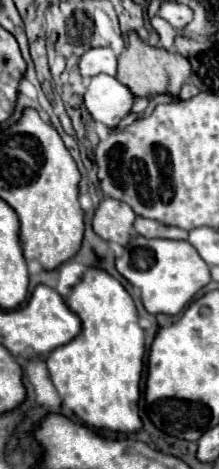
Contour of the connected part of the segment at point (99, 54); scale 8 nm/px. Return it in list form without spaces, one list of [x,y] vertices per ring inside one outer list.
[[[108,46],[90,48],[80,60],[80,72],[84,78],[92,78],[100,72],[116,76],[116,54]]]

